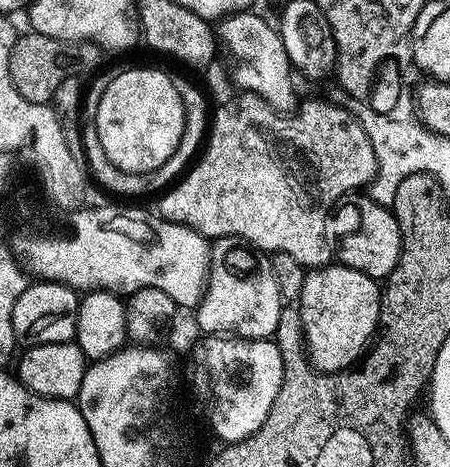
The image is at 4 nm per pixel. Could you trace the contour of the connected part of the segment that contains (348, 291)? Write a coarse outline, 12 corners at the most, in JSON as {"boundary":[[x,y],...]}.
{"boundary":[[351,267],[302,283],[315,371],[345,371],[378,331],[382,291]]}

